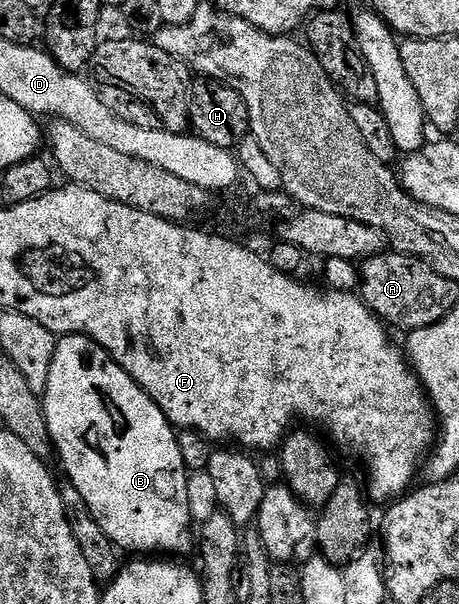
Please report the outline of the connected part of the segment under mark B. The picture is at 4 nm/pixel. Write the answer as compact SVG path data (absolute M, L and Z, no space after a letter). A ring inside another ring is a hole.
M64 335L56 342L54 359L50 363L50 379L46 383L46 391L42 394L42 404L44 406L44 418L48 424L48 430L52 436L55 456L60 457L64 464L64 469L68 472L67 480L78 491L82 491L82 499L86 499L86 507L90 507L92 518L110 535L110 539L121 551L127 551L132 555L176 555L172 553L188 553L194 549L194 522L190 515L190 503L186 499L186 483L190 476L190 469L184 466L184 453L180 450L180 441L177 430L166 419L166 415L146 395L142 386L134 380L129 373L116 362L115 359L108 356L108 352L102 348L97 341L90 340L83 335Z

